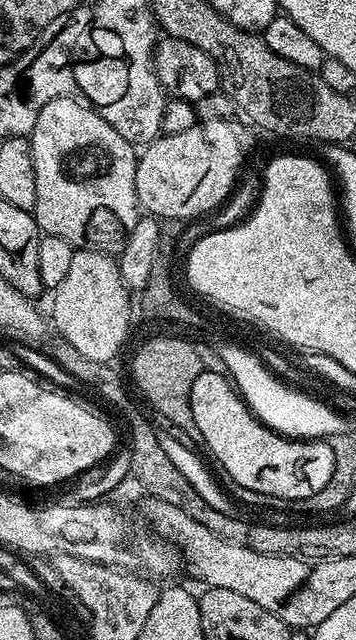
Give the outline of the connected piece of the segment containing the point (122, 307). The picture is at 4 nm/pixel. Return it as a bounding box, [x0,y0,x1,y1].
[52,249,132,363]

